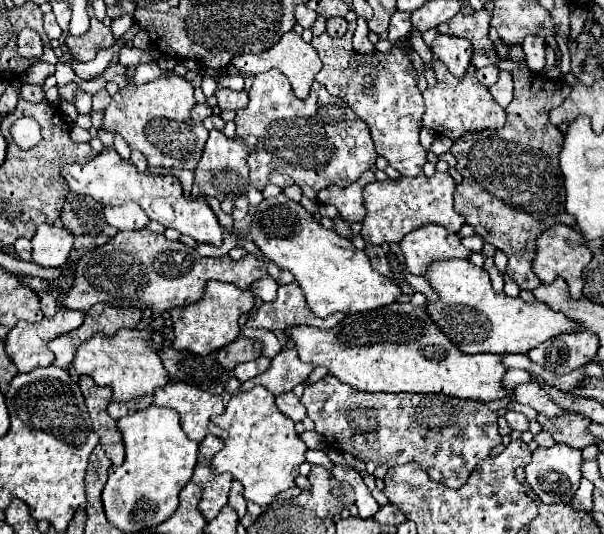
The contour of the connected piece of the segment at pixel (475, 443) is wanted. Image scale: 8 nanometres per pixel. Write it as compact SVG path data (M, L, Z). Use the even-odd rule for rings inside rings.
M326 375L322 381L304 389L302 405L306 407L308 417L314 421L316 431L330 443L330 449L346 451L364 463L374 461L376 465L386 463L388 467L416 461L432 477L432 481L438 481L450 489L460 489L478 461L486 459L490 451L502 443L496 425L498 415L490 411L486 403L448 397L442 393L364 393L336 381L332 375Z

